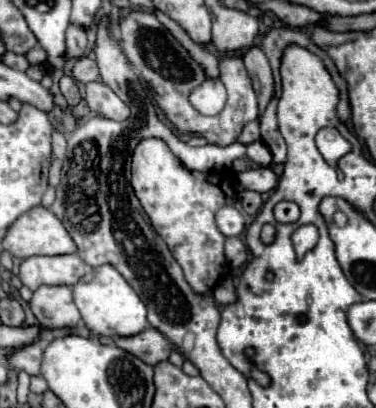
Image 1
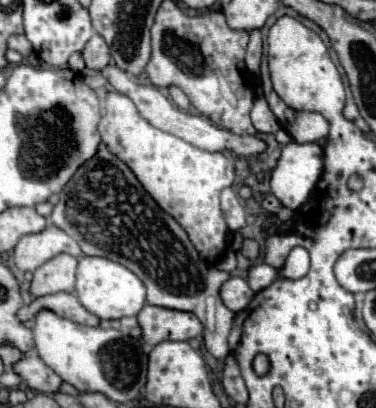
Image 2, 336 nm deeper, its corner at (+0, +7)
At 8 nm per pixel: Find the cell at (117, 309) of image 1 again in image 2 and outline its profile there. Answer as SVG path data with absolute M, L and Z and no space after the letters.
M83 256L77 266L75 294L79 302L101 320L119 320L125 316L137 316L145 306L145 286L143 282L125 266L97 256Z

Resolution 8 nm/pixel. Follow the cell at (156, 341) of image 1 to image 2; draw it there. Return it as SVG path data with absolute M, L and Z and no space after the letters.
M147 304L137 318L143 328L143 340L151 346L163 340L191 340L203 332L203 324L191 312Z

